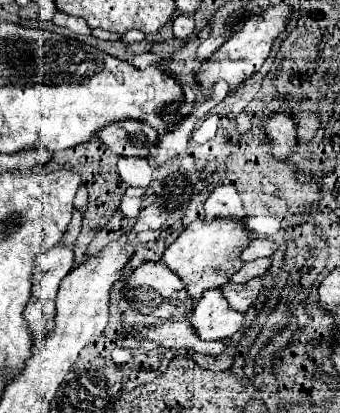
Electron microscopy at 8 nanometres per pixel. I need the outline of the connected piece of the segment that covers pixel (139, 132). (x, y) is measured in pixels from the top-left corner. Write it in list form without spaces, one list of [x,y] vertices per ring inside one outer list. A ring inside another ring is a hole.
[[[122,119],[98,129],[96,137],[116,155],[146,157],[158,139],[158,133],[146,121]]]

